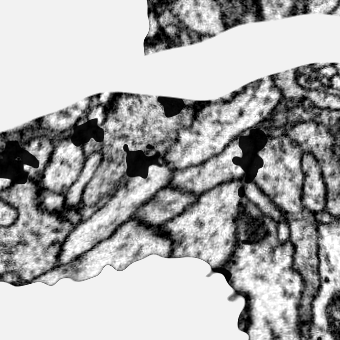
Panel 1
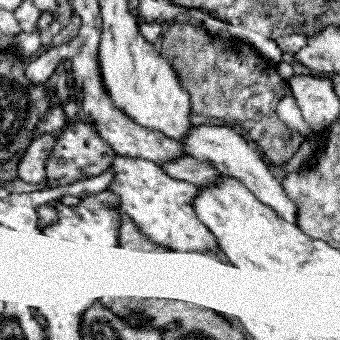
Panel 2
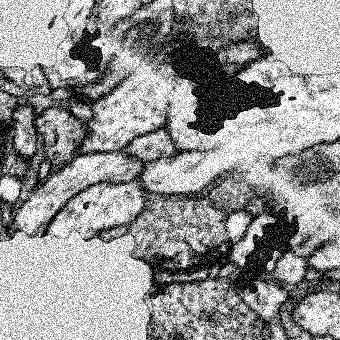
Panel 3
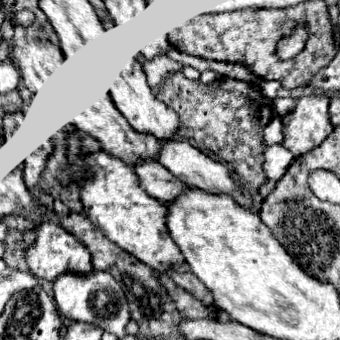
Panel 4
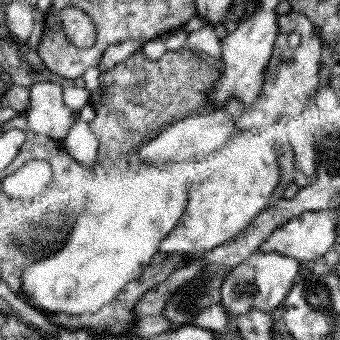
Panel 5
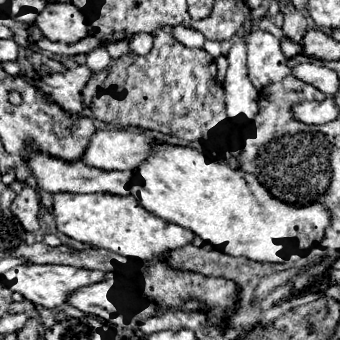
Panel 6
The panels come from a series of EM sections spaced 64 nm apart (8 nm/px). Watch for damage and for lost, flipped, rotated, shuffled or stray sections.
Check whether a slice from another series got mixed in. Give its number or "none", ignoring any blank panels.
none

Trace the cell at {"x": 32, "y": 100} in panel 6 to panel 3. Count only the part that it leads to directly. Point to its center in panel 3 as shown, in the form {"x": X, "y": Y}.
{"x": 31, "y": 221}

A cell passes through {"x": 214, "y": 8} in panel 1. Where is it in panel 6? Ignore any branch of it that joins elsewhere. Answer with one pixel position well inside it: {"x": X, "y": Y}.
{"x": 59, "y": 22}

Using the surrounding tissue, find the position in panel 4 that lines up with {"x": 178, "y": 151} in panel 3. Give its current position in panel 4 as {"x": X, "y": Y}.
{"x": 200, "y": 198}

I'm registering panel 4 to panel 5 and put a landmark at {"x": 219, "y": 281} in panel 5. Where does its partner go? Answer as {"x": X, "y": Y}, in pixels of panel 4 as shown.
{"x": 124, "y": 289}

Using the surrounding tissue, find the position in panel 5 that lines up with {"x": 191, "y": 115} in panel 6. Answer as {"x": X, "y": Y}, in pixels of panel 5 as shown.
{"x": 127, "y": 124}

